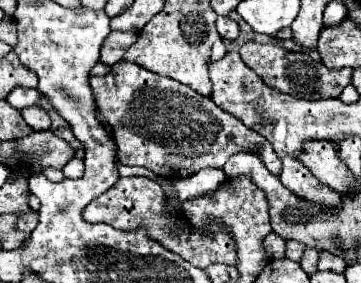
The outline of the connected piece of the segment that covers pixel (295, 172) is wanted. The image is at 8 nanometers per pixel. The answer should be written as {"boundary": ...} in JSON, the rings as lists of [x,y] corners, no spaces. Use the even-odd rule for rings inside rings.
{"boundary":[[[283,157],[283,173],[279,177],[289,191],[297,193],[299,197],[305,197],[307,201],[329,208],[337,208],[341,203],[339,194],[332,189],[325,189],[317,181],[317,177],[313,177],[311,171],[295,157]]]}

